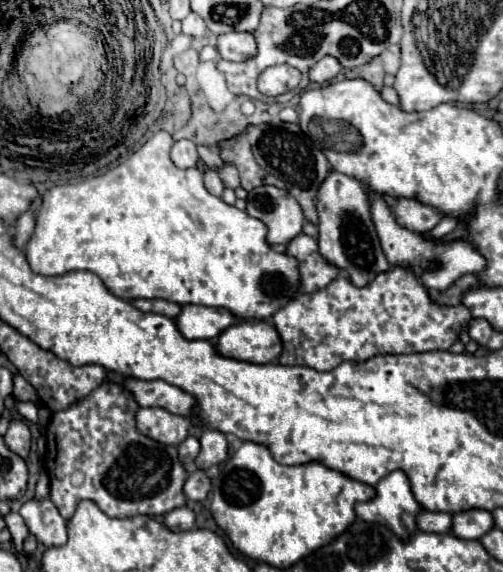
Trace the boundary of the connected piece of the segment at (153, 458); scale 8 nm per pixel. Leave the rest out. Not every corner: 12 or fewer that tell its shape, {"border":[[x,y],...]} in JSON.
{"border":[[104,383],[52,413],[44,467],[66,521],[78,501],[158,519],[186,505],[176,447],[138,433]]}

